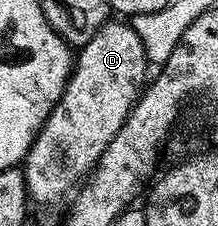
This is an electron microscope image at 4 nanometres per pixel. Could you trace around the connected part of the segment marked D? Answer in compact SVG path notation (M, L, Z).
M108 20L78 51L63 95L51 110L50 116L47 117L47 123L39 130L35 142L31 145L31 151L27 153L25 159L27 192L30 201L34 205L36 202L43 210L57 209L62 204L63 197L71 189L74 191L94 171L95 167L99 165L100 156L123 133L123 127L127 125L127 120L131 117L141 97L141 91L148 85L147 46L143 43L143 38L134 25L126 26L126 21L117 21L121 22Z

